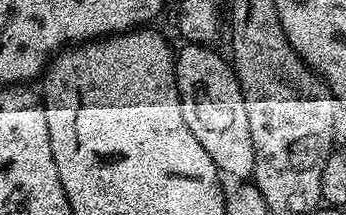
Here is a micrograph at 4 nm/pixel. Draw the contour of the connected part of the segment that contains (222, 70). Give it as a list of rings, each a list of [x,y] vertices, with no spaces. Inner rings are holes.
[[[188,43],[185,49],[175,54],[176,59],[176,86],[182,103],[182,116],[186,118],[186,127],[194,131],[194,139],[202,143],[206,155],[216,164],[221,174],[229,173],[238,179],[251,178],[254,171],[254,143],[250,139],[250,123],[246,120],[246,103],[242,99],[240,84],[236,78],[236,71],[227,60],[224,61],[218,54],[204,43]]]

